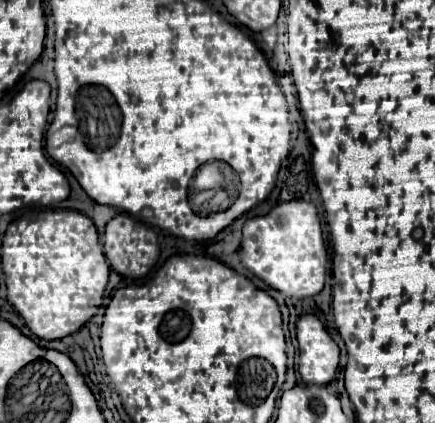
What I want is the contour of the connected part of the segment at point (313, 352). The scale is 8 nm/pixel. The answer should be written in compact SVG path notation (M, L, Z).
M302 315L296 323L298 337L298 371L304 383L326 385L334 379L340 347L332 341L316 315Z

